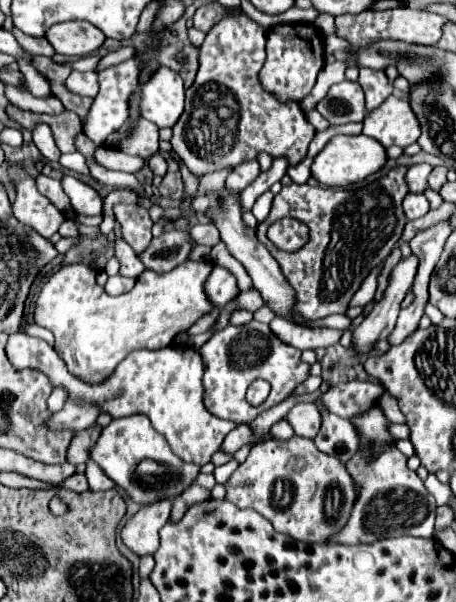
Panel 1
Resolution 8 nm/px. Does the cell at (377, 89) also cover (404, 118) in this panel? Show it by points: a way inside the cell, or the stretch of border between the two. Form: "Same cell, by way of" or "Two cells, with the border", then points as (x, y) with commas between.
Two cells, with the border (366, 113), (376, 110), (389, 96), (395, 93)

